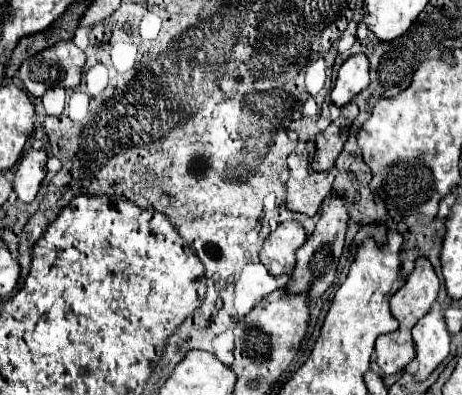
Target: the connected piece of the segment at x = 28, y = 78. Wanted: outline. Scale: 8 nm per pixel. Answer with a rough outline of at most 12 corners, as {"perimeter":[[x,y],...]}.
{"perimeter":[[64,42],[24,60],[28,94],[76,88],[86,54]]}

